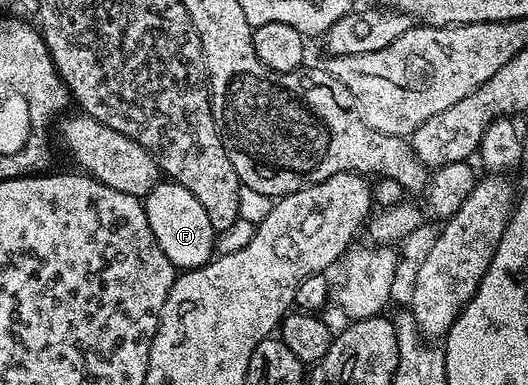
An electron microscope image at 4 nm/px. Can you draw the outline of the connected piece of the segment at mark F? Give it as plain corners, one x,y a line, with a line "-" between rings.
171,179
161,180
159,185
143,198
146,219
150,223
150,231
154,231
154,239
158,239
158,247
175,265
177,270
187,271
199,269
208,264
214,256
218,230
210,223
210,215
202,208
202,203
190,195
186,187
177,185

